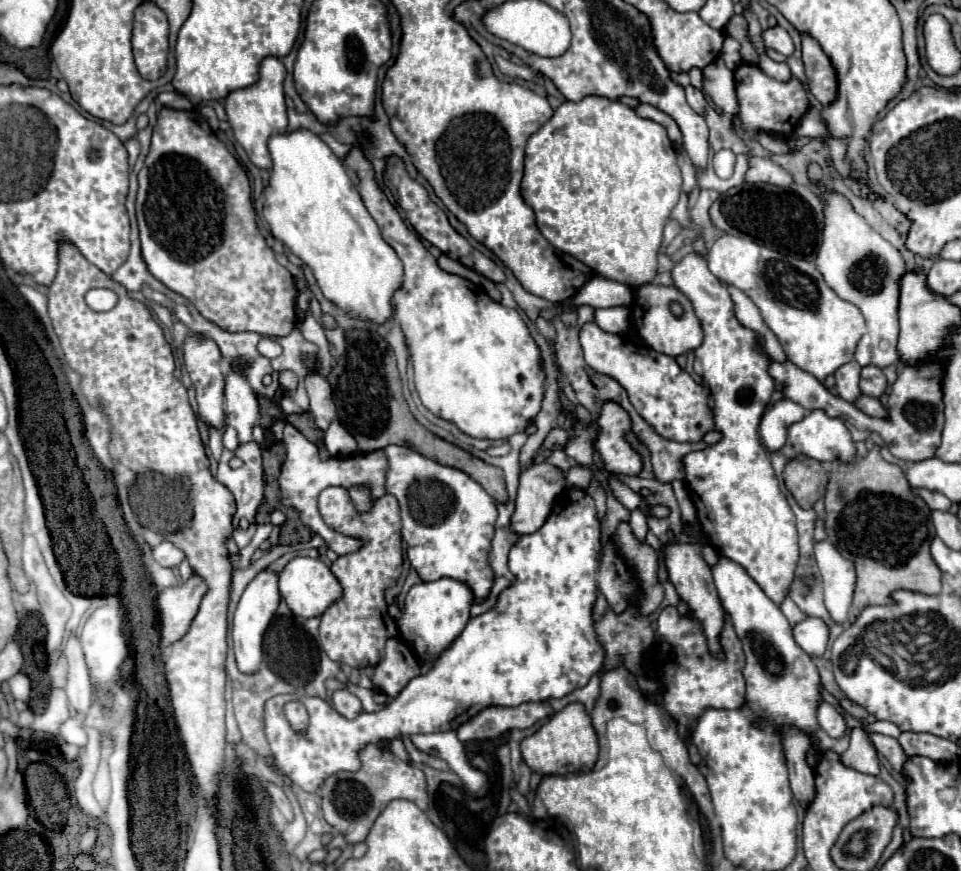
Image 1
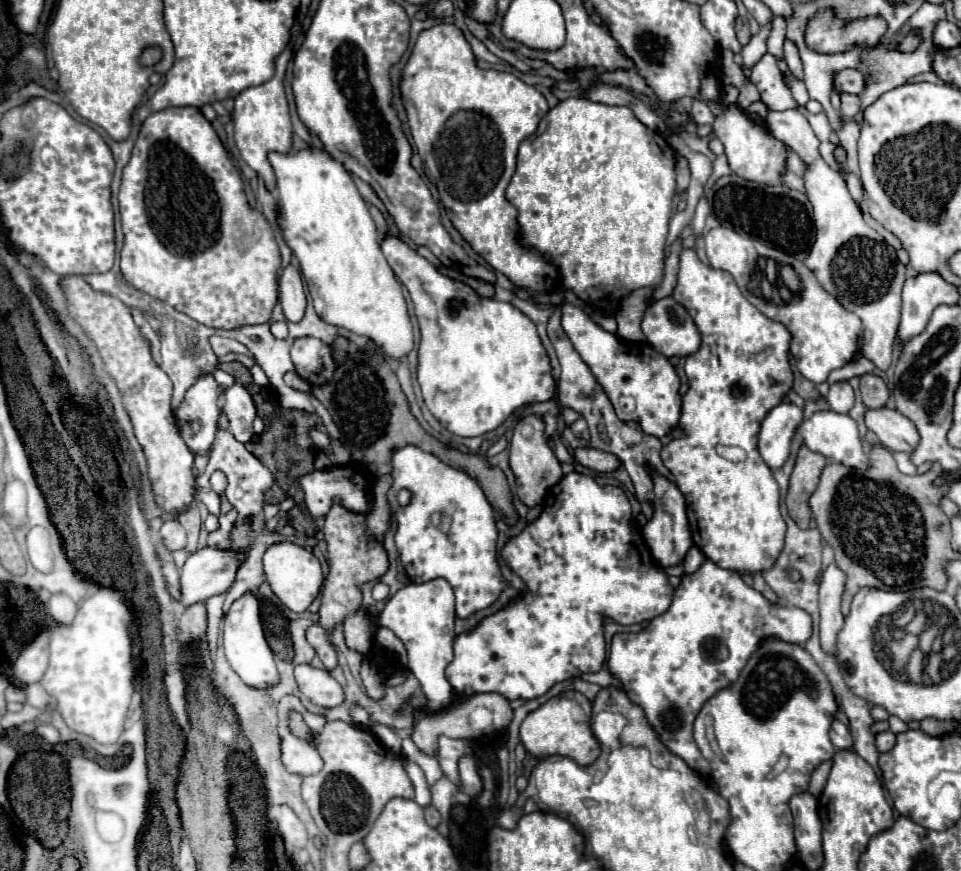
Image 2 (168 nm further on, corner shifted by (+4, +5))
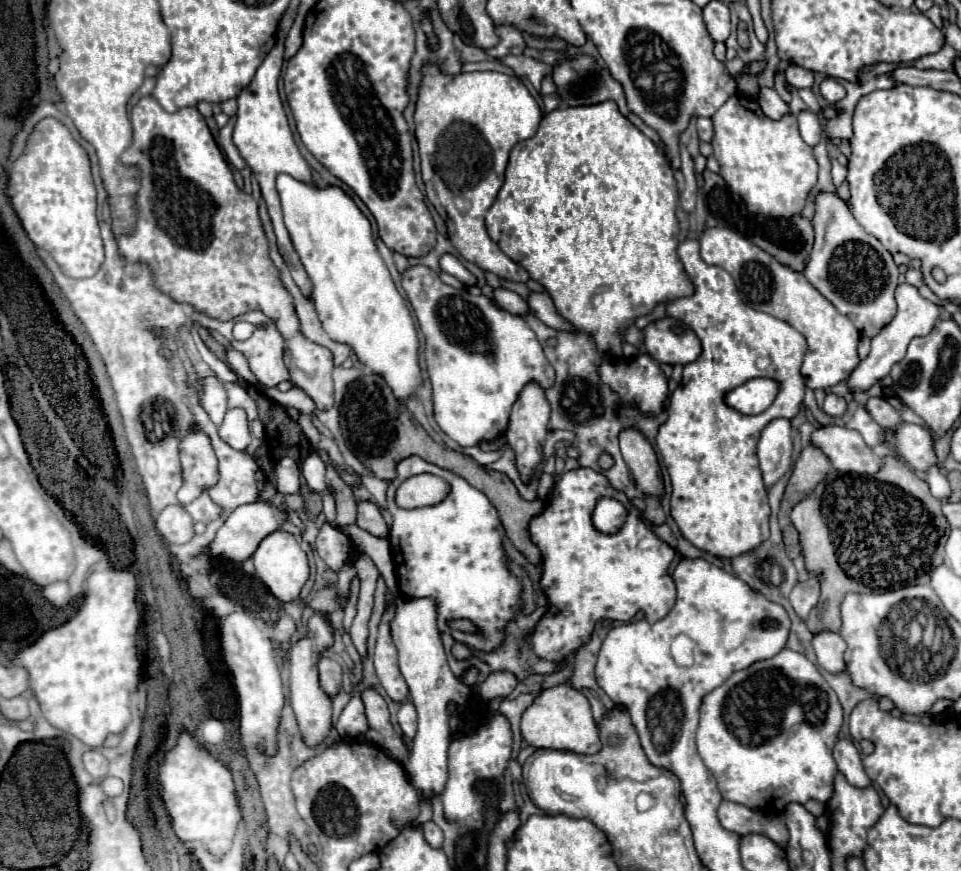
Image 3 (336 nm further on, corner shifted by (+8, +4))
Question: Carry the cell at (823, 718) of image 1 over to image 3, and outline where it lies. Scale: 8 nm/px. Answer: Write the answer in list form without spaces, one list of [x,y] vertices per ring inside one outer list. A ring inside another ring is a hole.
[[[840,738],[836,740],[834,744],[834,760],[838,764],[838,770],[846,776],[846,780],[854,786],[870,786],[870,778],[866,776],[864,772],[864,766],[862,766],[862,758],[856,750],[856,746],[852,744],[852,740],[846,740],[846,738]]]

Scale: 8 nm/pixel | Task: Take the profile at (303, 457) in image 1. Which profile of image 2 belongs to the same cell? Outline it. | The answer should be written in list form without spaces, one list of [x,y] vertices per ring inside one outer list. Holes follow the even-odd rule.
[[[356,469],[314,471],[300,477],[304,489],[304,503],[312,517],[322,517],[334,503],[344,503],[354,513],[366,513],[370,497],[370,483]],[[362,481],[362,483],[360,483]]]

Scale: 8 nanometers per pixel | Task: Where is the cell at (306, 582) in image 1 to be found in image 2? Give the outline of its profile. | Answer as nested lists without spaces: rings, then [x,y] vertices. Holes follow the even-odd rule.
[[[290,541],[274,543],[266,549],[266,553],[264,553],[264,575],[266,575],[266,581],[270,583],[272,591],[276,593],[276,597],[290,611],[296,611],[296,613],[306,611],[322,587],[320,561],[308,549],[304,549],[296,543],[290,543]]]

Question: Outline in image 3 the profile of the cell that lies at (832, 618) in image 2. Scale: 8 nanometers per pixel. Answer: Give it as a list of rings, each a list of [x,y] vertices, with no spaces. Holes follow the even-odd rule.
[[[822,630],[818,634],[814,634],[812,640],[814,652],[818,656],[818,664],[822,668],[826,668],[828,672],[842,672],[844,670],[844,650],[846,650],[846,642],[842,640],[842,636],[838,632],[830,632],[830,630]]]

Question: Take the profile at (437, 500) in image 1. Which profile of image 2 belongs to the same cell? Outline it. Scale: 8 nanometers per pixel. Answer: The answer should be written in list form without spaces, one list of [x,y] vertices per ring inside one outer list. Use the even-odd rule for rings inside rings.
[[[414,445],[402,447],[394,453],[392,477],[394,477],[394,483],[392,483],[390,509],[394,511],[394,517],[398,523],[394,539],[396,539],[396,547],[400,553],[400,561],[406,569],[406,575],[410,577],[410,581],[426,583],[426,581],[432,581],[438,577],[446,579],[456,595],[456,617],[458,619],[468,619],[476,611],[490,607],[510,583],[502,577],[498,561],[496,561],[498,529],[496,529],[496,521],[494,521],[494,509],[492,509],[490,501],[486,499],[484,491],[480,489],[480,485],[474,479],[470,479],[470,475],[466,475],[464,471],[458,471],[458,469],[442,463],[432,453],[426,453]],[[404,487],[414,493],[412,503],[406,507],[398,505],[398,501],[396,501],[396,493]]]

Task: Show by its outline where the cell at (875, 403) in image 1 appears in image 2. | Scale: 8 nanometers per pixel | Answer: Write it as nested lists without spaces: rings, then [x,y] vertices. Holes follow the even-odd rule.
[[[882,407],[866,411],[866,427],[876,433],[880,443],[890,451],[912,453],[920,443],[918,429],[902,413]]]

